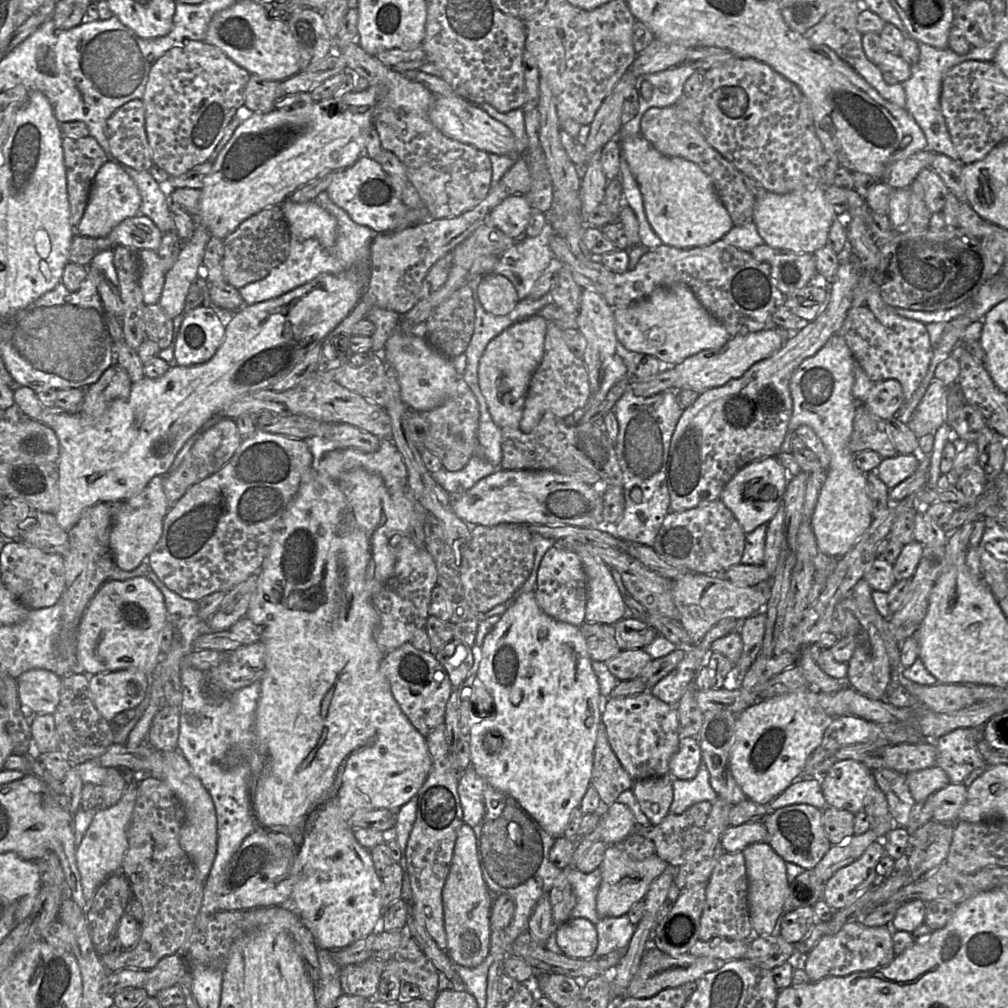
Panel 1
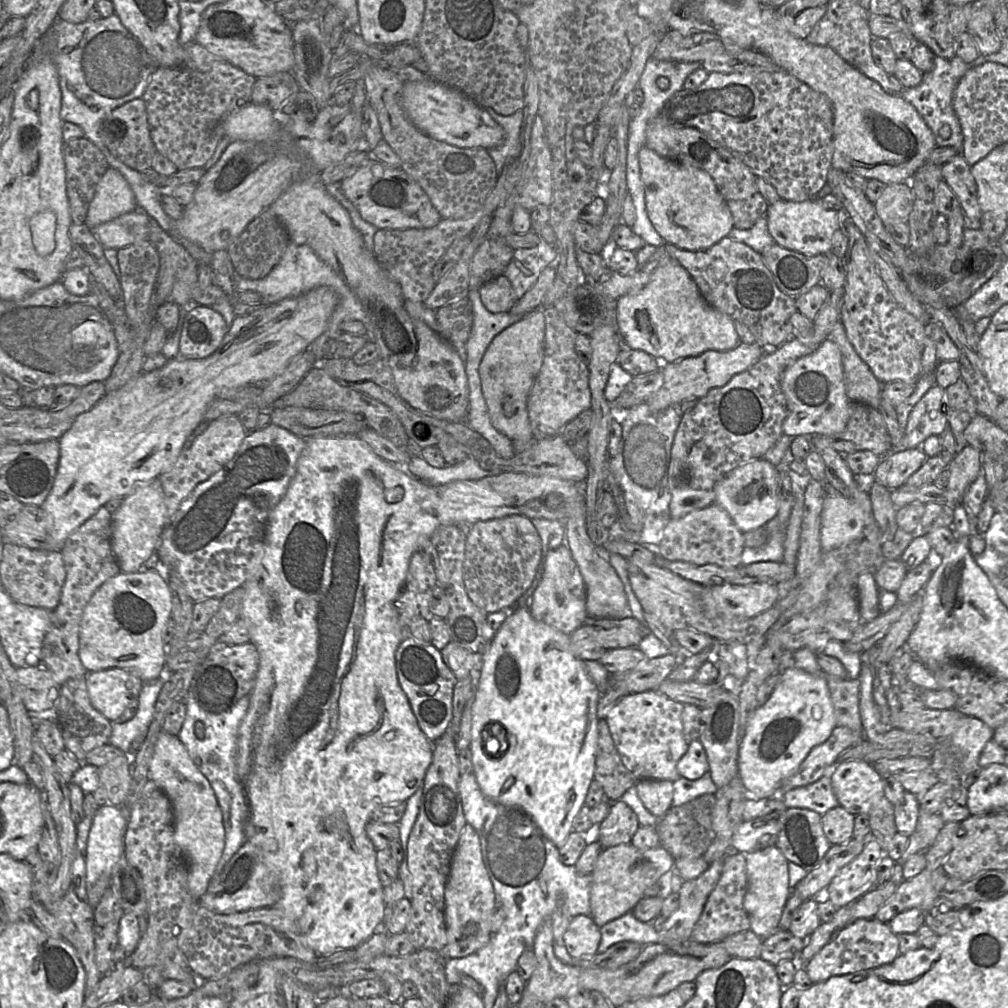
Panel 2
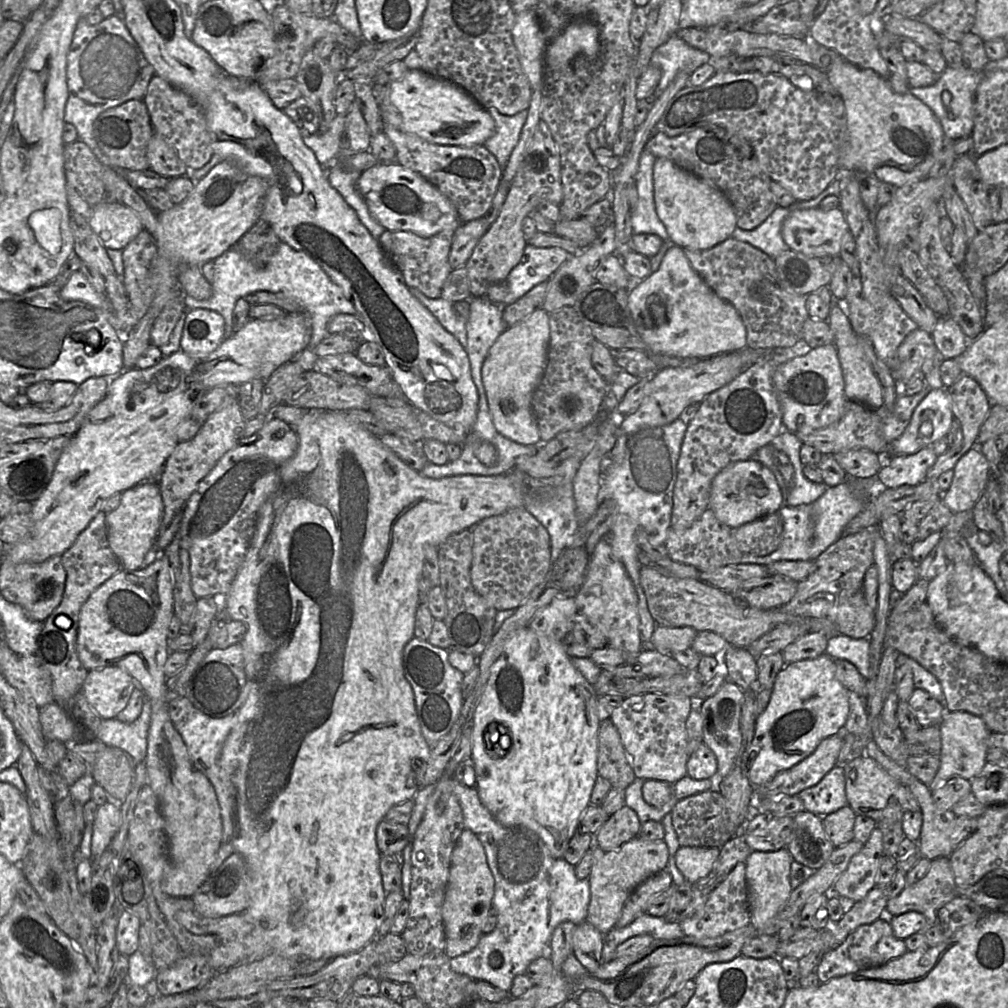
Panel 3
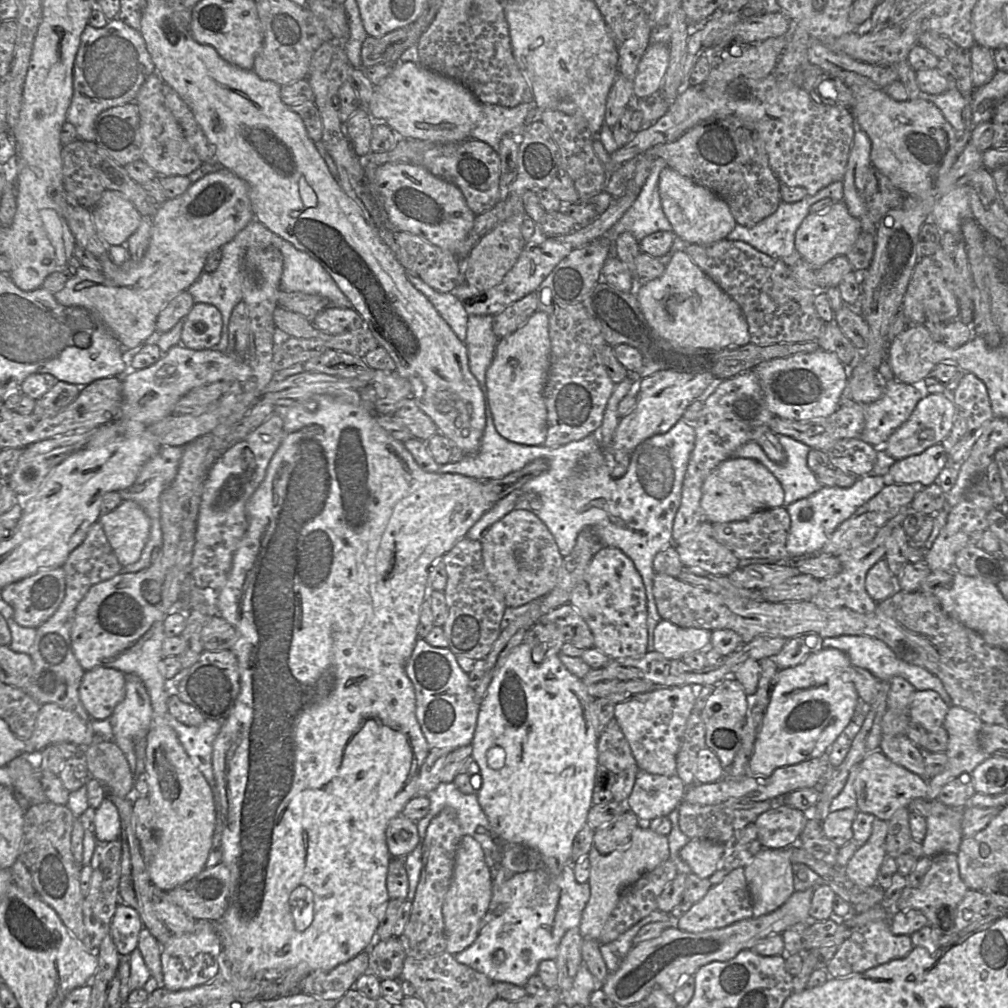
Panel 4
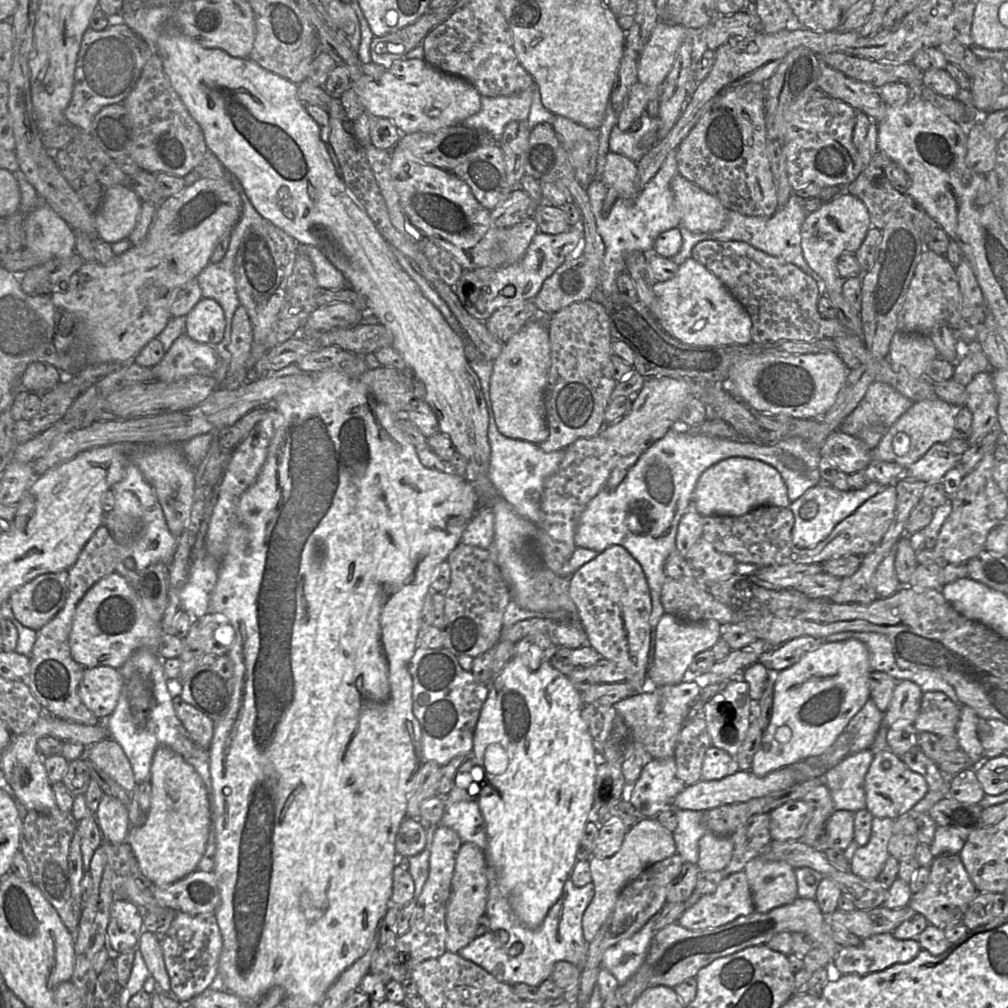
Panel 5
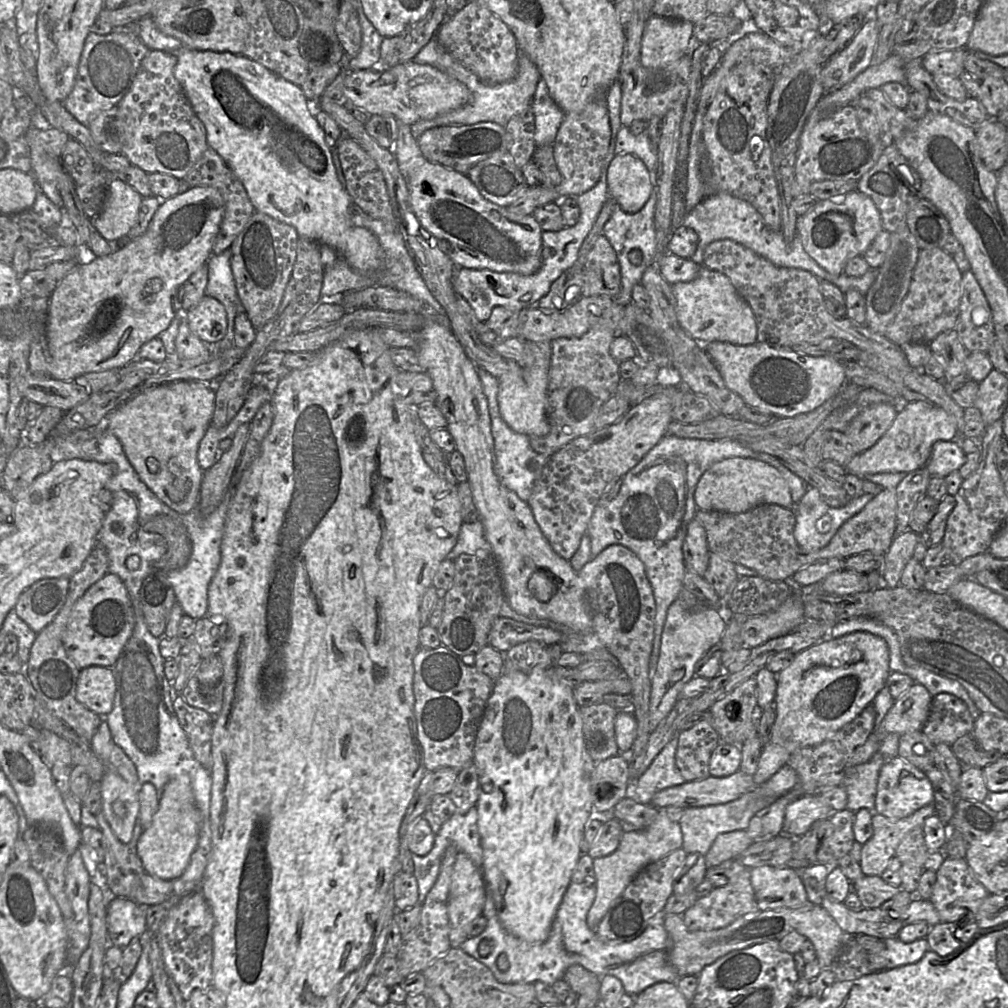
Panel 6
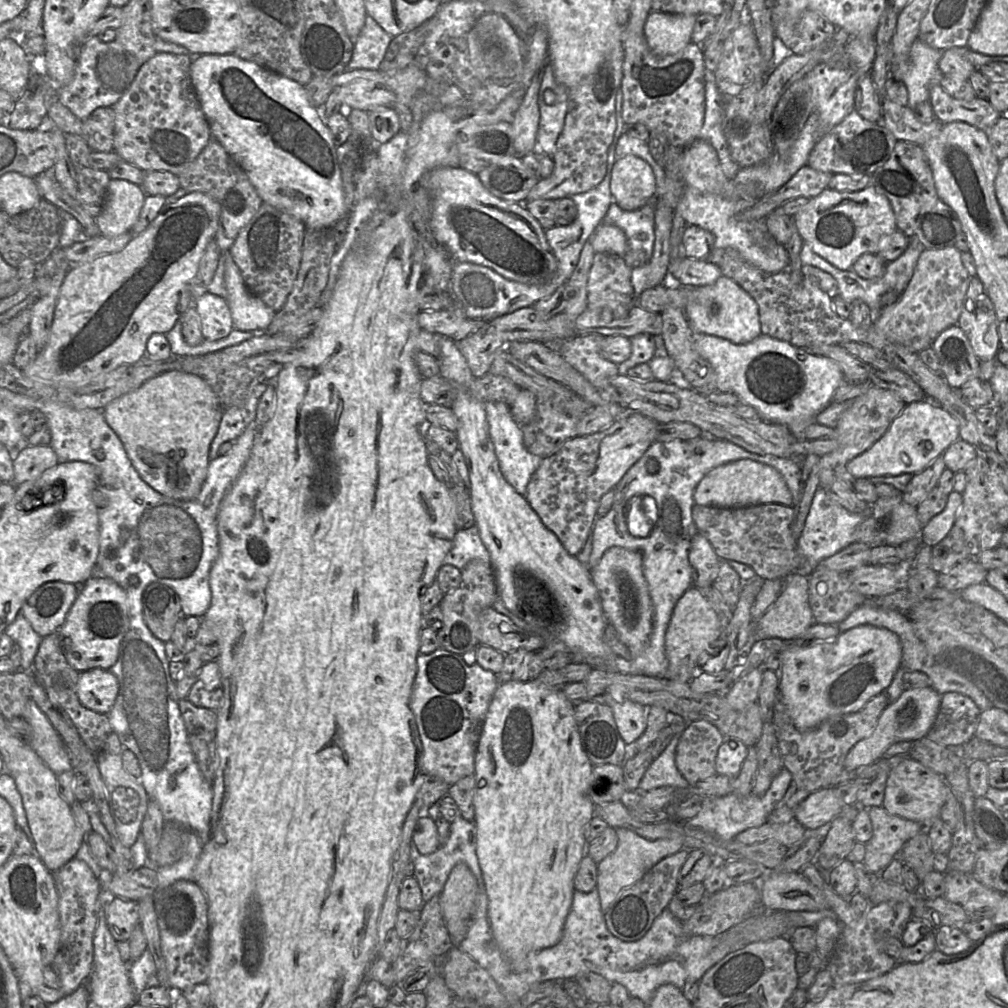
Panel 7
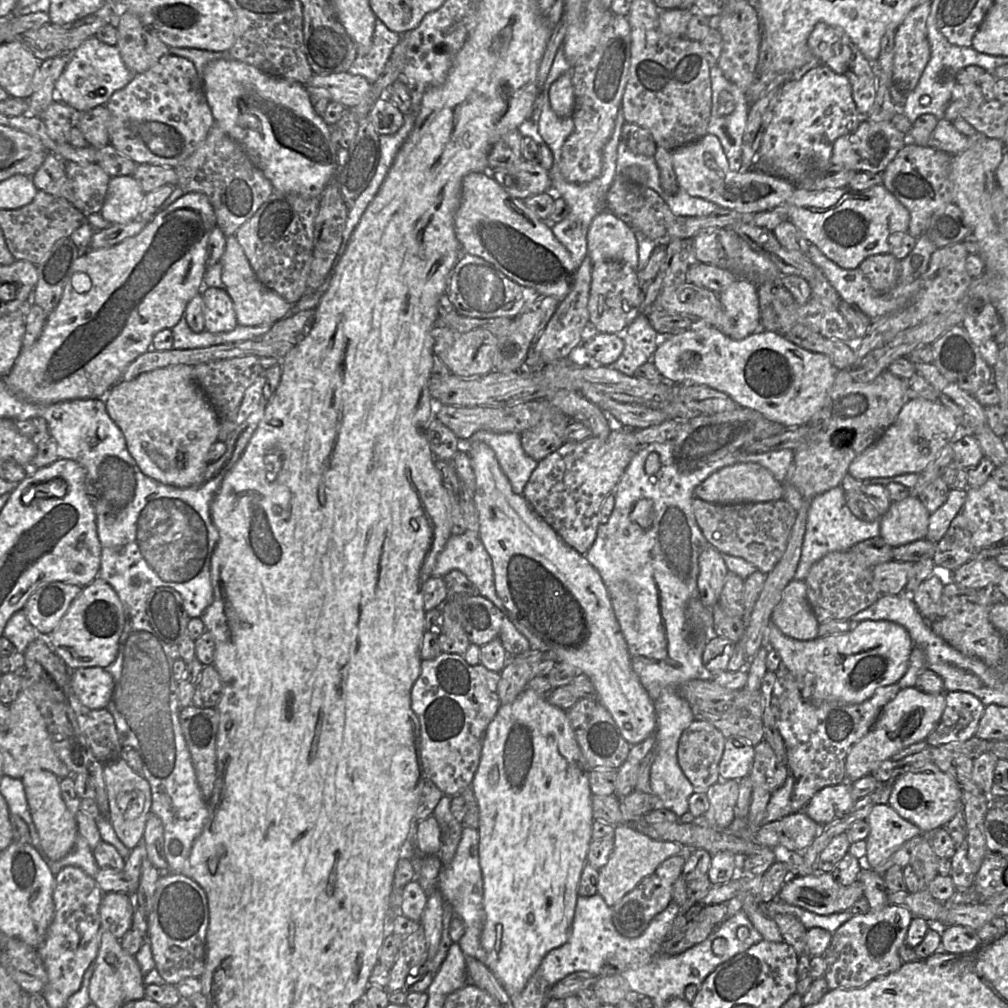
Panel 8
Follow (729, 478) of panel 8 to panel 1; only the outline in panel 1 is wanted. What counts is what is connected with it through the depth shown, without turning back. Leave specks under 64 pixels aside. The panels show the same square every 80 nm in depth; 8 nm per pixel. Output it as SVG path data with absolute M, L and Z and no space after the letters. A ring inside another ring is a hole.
M770 456L746 464L724 486L719 499L733 513L744 533L768 523L776 514L786 490L785 474L778 459Z

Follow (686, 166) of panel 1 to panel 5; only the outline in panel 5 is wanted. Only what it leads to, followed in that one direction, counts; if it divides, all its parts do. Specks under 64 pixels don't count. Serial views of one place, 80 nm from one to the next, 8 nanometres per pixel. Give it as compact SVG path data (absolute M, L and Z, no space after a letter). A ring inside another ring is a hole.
M680 174L672 178L670 186L680 212L681 227L692 233L713 233L724 228L728 209L717 197Z

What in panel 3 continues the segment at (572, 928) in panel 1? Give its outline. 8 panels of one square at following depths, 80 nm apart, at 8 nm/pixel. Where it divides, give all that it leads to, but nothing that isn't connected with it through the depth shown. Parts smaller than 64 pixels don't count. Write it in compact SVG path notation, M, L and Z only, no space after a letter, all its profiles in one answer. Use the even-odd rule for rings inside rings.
M587 921L577 925L573 934L573 955L588 972L597 971L603 964L604 935Z

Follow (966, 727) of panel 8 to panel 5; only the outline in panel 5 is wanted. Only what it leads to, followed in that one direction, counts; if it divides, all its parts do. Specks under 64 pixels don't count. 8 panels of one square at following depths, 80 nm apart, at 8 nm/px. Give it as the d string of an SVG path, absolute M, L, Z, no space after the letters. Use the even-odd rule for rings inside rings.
M941 691L922 694L919 712L913 722L920 732L930 732L938 737L955 735L960 709Z

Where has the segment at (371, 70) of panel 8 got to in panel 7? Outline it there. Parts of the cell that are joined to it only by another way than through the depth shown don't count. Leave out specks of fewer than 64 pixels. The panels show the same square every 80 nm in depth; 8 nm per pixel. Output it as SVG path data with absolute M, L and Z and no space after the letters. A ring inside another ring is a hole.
M367 14L365 24L355 41L347 70L379 70L392 39L393 36Z

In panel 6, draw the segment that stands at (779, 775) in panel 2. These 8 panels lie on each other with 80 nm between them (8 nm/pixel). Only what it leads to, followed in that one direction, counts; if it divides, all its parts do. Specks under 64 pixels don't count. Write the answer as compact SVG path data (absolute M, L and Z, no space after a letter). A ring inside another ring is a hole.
M856 631L838 638L827 639L798 652L788 667L777 674L775 696L776 718L769 742L763 746L758 767L753 775L756 785L768 781L798 749L822 743L830 735L851 722L872 703L885 686L890 674L889 648L886 641L870 632Z

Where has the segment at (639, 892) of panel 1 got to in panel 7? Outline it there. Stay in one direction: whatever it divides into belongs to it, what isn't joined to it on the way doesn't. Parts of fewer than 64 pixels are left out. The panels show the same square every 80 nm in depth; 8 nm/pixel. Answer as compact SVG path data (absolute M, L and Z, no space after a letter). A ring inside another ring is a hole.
M793 818L783 824L765 823L759 827L749 828L737 834L734 839L746 845L775 840L789 848L801 840L806 834L806 831L807 830ZM626 828L615 829L618 836L616 849L597 864L596 890L604 913L613 904L622 890L640 880L660 860L682 849L682 842L677 839L648 840Z

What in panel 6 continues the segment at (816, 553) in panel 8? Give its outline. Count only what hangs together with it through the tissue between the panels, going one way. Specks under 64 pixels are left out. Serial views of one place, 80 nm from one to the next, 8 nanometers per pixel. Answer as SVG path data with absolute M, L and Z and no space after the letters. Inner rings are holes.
M809 487L801 500L795 505L793 503L796 520L794 537L797 544L807 551L815 551L826 546L840 526L860 512L875 496L873 493L864 493L859 497L851 498L845 506L831 507L821 498L817 488Z

